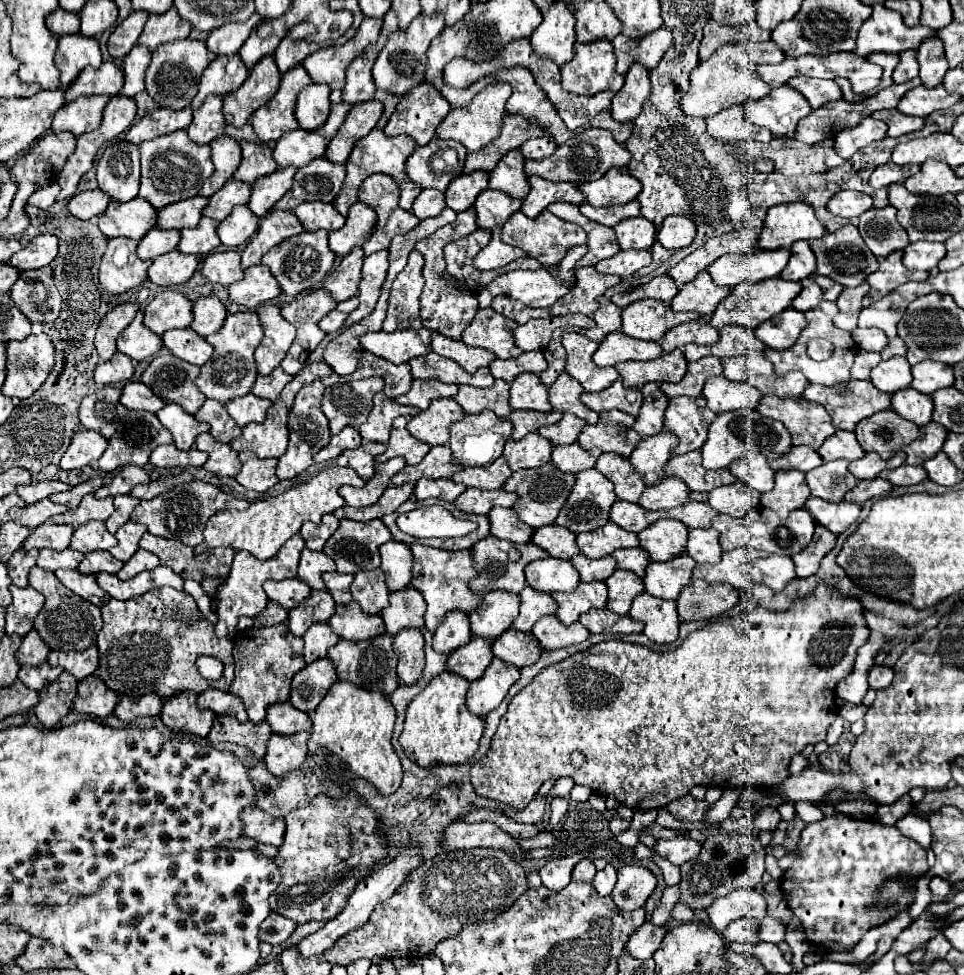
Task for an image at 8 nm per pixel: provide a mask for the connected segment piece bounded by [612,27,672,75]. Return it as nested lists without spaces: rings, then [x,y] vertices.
[[[664,27],[652,31],[650,35],[632,41],[626,39],[624,35],[618,35],[612,45],[614,45],[614,53],[616,53],[616,71],[620,75],[626,75],[628,67],[632,63],[642,63],[646,69],[654,69],[658,65],[658,61],[662,59],[662,55],[666,53],[666,49],[672,43],[672,33]]]

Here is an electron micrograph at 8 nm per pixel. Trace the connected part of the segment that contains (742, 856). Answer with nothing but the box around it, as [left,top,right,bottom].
[682,835,766,909]

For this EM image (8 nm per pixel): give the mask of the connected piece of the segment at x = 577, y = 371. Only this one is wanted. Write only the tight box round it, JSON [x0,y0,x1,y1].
[562,331,620,391]

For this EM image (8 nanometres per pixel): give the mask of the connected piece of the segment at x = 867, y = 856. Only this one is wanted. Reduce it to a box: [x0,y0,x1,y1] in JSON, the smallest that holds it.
[780,813,926,951]

